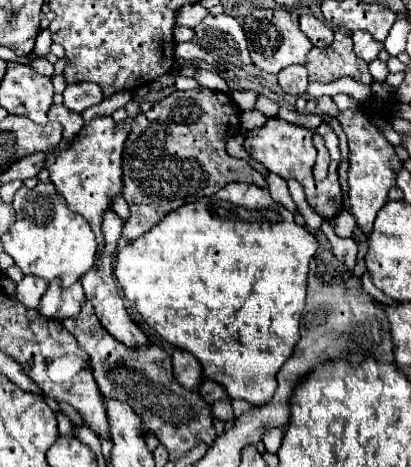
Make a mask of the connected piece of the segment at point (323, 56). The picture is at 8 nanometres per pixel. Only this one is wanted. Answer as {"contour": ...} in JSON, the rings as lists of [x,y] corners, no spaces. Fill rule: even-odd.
{"contour":[[[338,28],[334,32],[334,42],[328,48],[312,48],[308,52],[308,80],[332,82],[342,76],[352,76],[358,82],[370,84],[372,76],[368,72],[368,64],[358,58],[352,50],[354,42],[348,32]]]}

